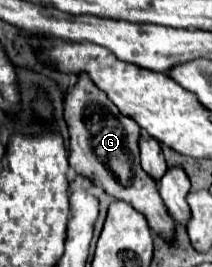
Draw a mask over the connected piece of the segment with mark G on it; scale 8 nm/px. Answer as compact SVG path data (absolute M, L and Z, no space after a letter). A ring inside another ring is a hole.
M85 72L77 76L77 84L71 88L71 92L65 98L65 122L69 126L69 136L71 136L69 166L77 174L89 176L109 196L129 202L137 212L141 212L147 218L155 234L163 238L171 238L173 220L169 220L165 212L165 204L155 184L155 180L159 180L167 170L159 140L155 140L153 136L139 138L141 134L139 124L131 116L121 114L119 108L107 98L103 90L95 86L95 82ZM137 138L139 138L139 148L137 148ZM139 152L141 152L141 164L139 164Z

